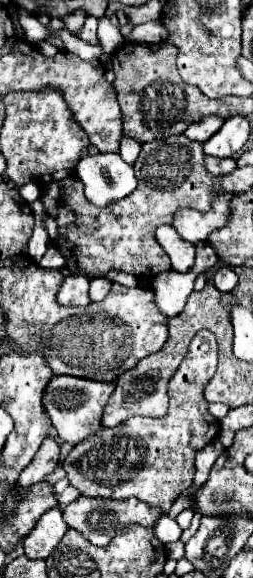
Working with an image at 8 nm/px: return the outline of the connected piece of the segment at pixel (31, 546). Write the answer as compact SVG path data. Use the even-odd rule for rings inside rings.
M51 509L49 513L45 513L45 517L41 517L33 533L25 537L23 541L25 555L33 561L47 559L51 551L57 547L57 543L63 539L65 531L67 531L67 525L61 517L61 509Z

